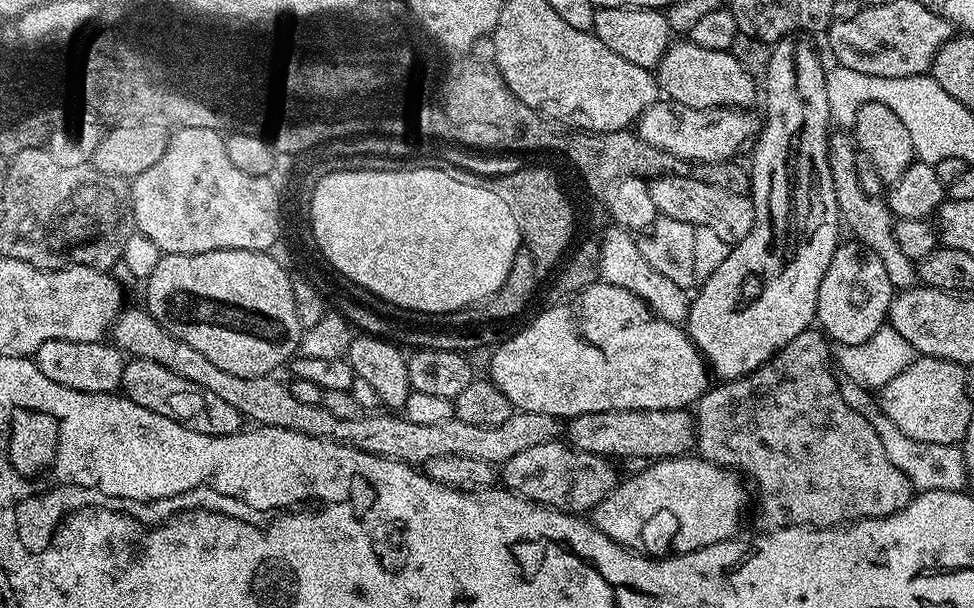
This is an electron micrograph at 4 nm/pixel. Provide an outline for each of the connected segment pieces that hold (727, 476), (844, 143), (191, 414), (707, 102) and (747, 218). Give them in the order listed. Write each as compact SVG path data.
M685 454L663 460L651 461L641 472L633 474L629 480L621 479L612 493L598 506L592 509L592 525L602 534L609 536L624 548L630 548L641 556L681 556L684 552L693 552L720 540L730 540L737 535L740 519L744 516L744 507L750 504L750 488L742 479L741 473L723 468L698 454Z
M836 130L828 137L828 161L830 162L830 182L834 182L834 198L838 202L840 218L845 229L852 231L851 239L865 244L874 254L878 254L882 267L890 277L893 289L903 290L913 287L918 280L917 265L902 250L898 250L898 241L894 239L892 225L894 217L887 203L880 196L868 196L858 182L856 141L847 131Z
M132 358L122 370L122 382L119 391L130 402L138 402L142 410L150 410L154 414L162 414L166 418L184 424L190 430L198 430L198 434L225 436L241 431L242 417L230 402L218 398L218 394L206 390L206 386L198 386L198 382L190 382L182 378L182 374L174 374L166 366L146 358Z
M673 42L654 69L661 93L671 103L691 108L742 108L757 103L758 84L747 70L734 58L731 51L702 50L691 42Z
M692 174L682 175L658 176L649 183L650 198L654 200L659 215L690 223L694 228L706 226L729 245L737 244L746 238L746 234L750 234L750 226L754 226L754 206L747 195L739 196L716 185L708 185L696 180Z

